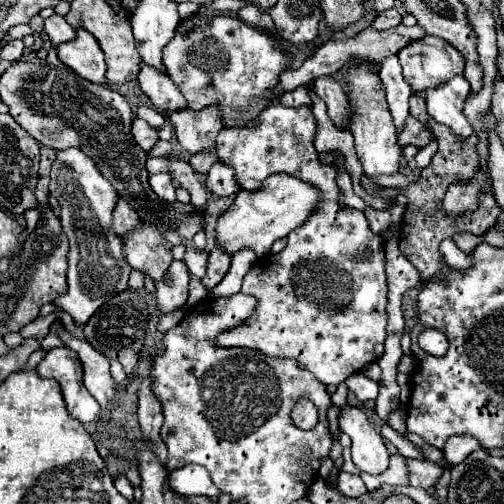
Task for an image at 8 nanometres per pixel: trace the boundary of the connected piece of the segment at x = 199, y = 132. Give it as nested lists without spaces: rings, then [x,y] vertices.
[[[205,108],[205,112],[175,112],[169,114],[169,122],[175,128],[175,136],[185,152],[197,154],[215,148],[215,136],[223,128],[217,108]]]

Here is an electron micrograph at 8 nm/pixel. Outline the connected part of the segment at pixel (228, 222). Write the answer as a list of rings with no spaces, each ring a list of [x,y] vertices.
[[[273,174],[263,180],[257,190],[237,192],[233,204],[217,218],[215,242],[231,256],[243,248],[253,250],[257,256],[265,256],[269,254],[269,248],[275,240],[285,238],[291,230],[299,228],[305,222],[309,212],[313,212],[317,200],[317,188],[313,190],[309,184],[289,174]]]

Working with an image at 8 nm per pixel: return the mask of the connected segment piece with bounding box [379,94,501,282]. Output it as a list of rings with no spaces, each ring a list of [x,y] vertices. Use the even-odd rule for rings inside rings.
[[[413,94],[409,98],[411,104],[411,114],[417,116],[425,128],[433,130],[439,142],[439,150],[435,152],[433,160],[431,160],[431,170],[433,172],[421,172],[417,182],[411,182],[407,188],[397,190],[397,188],[381,188],[381,196],[383,198],[395,198],[397,194],[405,194],[407,196],[407,206],[405,206],[405,224],[401,230],[401,242],[399,242],[399,250],[401,254],[415,264],[415,268],[421,272],[421,280],[427,282],[435,272],[449,272],[451,268],[445,262],[437,262],[437,248],[441,244],[441,240],[451,238],[457,232],[471,232],[475,236],[483,236],[487,230],[491,230],[497,224],[497,218],[501,214],[499,204],[493,198],[493,188],[491,188],[491,180],[489,184],[485,184],[483,192],[479,194],[479,206],[473,212],[465,212],[465,214],[445,214],[443,212],[443,198],[445,192],[451,184],[455,182],[469,182],[475,178],[475,172],[479,168],[479,154],[477,154],[477,144],[479,138],[473,134],[467,140],[457,140],[457,136],[453,136],[449,132],[449,128],[445,128],[443,124],[437,124],[429,114],[427,114],[427,106],[425,106],[425,98],[421,94]]]

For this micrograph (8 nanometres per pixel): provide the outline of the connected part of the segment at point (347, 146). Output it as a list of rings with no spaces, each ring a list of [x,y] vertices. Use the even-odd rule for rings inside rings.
[[[311,90],[309,92],[313,98],[313,116],[317,118],[317,134],[315,134],[315,150],[319,154],[339,150],[343,160],[345,160],[345,168],[351,176],[353,191],[359,198],[363,198],[363,202],[369,208],[375,210],[387,210],[391,208],[389,202],[385,202],[379,196],[369,196],[363,188],[361,188],[360,180],[363,176],[363,167],[354,148],[354,138],[347,130],[339,130],[335,128],[335,124],[331,122],[331,118],[327,116],[327,106],[325,102]]]

